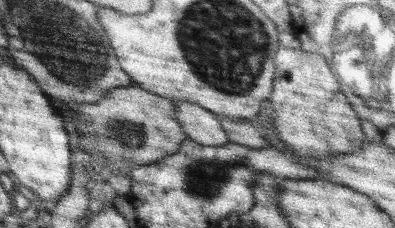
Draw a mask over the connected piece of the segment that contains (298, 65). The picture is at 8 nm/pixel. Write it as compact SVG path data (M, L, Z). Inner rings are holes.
M280 47L273 64L273 90L265 104L273 111L271 122L277 131L274 137L284 141L286 149L321 158L326 154L353 152L366 145L368 138L361 130L360 119L340 91L338 78L323 55Z

